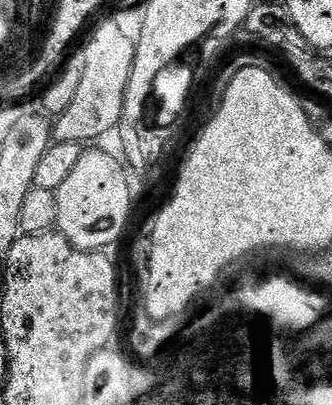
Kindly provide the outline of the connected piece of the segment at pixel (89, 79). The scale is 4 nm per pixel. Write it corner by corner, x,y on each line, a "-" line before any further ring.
115,21
101,24
81,53
82,69
75,100
59,115
52,128
56,142
75,141
86,144
98,141
105,133
114,131
121,121
123,97
134,64
136,40

